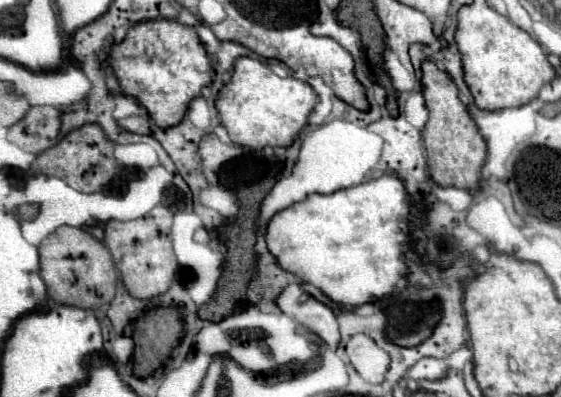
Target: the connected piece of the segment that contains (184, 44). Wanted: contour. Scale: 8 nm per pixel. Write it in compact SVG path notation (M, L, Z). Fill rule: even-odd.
M146 20L146 22L132 26L126 32L126 38L122 42L112 44L110 54L108 54L108 64L110 64L110 68L114 68L114 76L120 84L122 94L132 96L140 106L144 106L148 110L150 118L160 128L178 124L188 110L188 102L192 98L200 96L200 90L212 80L210 60L204 52L202 42L198 40L194 28L182 26L176 20Z

